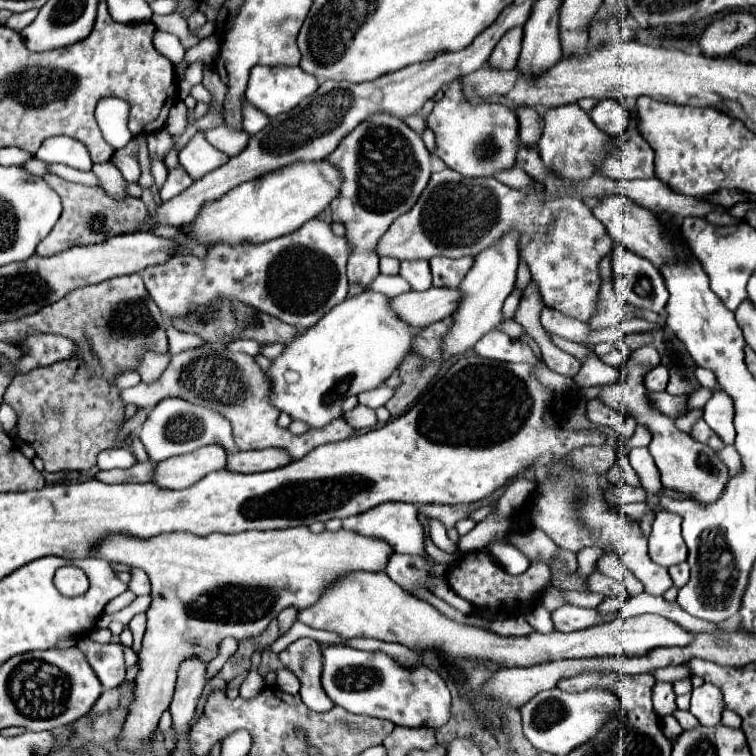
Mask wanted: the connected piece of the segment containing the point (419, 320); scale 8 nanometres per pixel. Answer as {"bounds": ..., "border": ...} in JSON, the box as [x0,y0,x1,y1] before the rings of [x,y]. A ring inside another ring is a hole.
{"bounds":[390,288,460,328],"border":[[[430,288],[426,292],[410,290],[390,300],[396,316],[414,328],[424,328],[444,320],[458,308],[460,292],[454,288]]]}

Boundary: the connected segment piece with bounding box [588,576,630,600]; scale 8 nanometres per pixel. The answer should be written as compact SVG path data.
M590 576L588 580L588 590L590 592L596 592L596 594L602 594L602 596L618 596L622 600L628 600L628 592L626 588L612 588L616 582L610 578L610 576Z

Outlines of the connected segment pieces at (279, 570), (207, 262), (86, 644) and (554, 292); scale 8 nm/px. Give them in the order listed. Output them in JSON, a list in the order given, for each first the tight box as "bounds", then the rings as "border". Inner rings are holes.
[{"bounds":[96,528,392,752],"border":[[[284,528],[284,530],[276,530],[276,532],[238,532],[238,534],[212,534],[212,536],[196,536],[196,534],[188,534],[188,532],[170,532],[170,534],[160,534],[156,538],[148,538],[148,540],[136,540],[136,538],[130,538],[130,536],[108,536],[104,538],[104,542],[96,548],[96,554],[102,556],[104,560],[108,562],[122,562],[126,566],[136,566],[136,568],[142,568],[150,580],[152,580],[152,606],[150,610],[146,612],[148,614],[148,628],[146,628],[146,634],[144,634],[144,642],[142,642],[142,650],[138,654],[138,662],[140,662],[140,674],[136,676],[136,690],[134,690],[134,702],[130,704],[130,714],[124,722],[124,730],[122,730],[122,738],[120,738],[120,748],[122,750],[128,750],[128,752],[148,752],[148,742],[144,740],[150,740],[152,738],[152,732],[156,730],[158,726],[158,720],[162,716],[162,712],[170,706],[172,702],[172,694],[174,694],[174,684],[176,684],[176,666],[180,666],[180,660],[184,660],[184,656],[196,656],[196,652],[204,652],[204,656],[208,656],[210,660],[216,658],[218,654],[218,644],[232,636],[236,640],[244,640],[244,638],[252,638],[252,636],[258,636],[264,632],[264,628],[270,624],[270,620],[274,620],[284,608],[298,608],[298,610],[304,610],[312,604],[316,604],[316,600],[320,600],[320,596],[330,588],[334,586],[342,576],[346,574],[352,574],[352,572],[384,572],[386,564],[388,564],[388,556],[392,556],[392,548],[380,540],[380,538],[372,538],[372,536],[362,536],[358,532],[350,532],[350,530],[336,530],[336,532],[320,532],[320,534],[314,534],[310,532],[308,528]]]},{"bounds":[144,218,350,328],"border":[[[312,218],[308,224],[264,244],[216,244],[200,260],[178,254],[154,272],[144,272],[144,284],[162,314],[184,318],[198,308],[216,308],[216,298],[238,300],[292,326],[310,328],[348,294],[344,274],[350,248],[346,238],[334,236],[330,224]]]},{"bounds":[76,638,126,688],"border":[[[82,638],[76,646],[82,650],[88,664],[92,664],[92,670],[104,688],[114,688],[124,682],[126,666],[122,644],[98,644],[90,638]]]},{"bounds":[378,168,614,322],"border":[[[450,168],[436,172],[412,210],[398,216],[380,238],[378,254],[398,260],[430,260],[434,256],[476,258],[510,230],[518,232],[520,260],[528,264],[544,304],[564,316],[588,322],[598,308],[598,264],[612,252],[614,240],[592,216],[584,200],[580,204],[578,194],[548,196],[540,180],[520,190],[496,178],[464,178]]]}]

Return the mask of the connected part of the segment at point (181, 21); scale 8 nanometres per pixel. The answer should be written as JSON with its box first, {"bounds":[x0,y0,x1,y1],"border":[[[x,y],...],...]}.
{"bounds":[152,12,200,49],"border":[[[178,12],[176,14],[168,14],[168,16],[154,16],[152,22],[156,24],[158,30],[166,30],[166,32],[176,34],[185,49],[195,46],[200,41],[190,33],[186,18],[182,18]]]}

